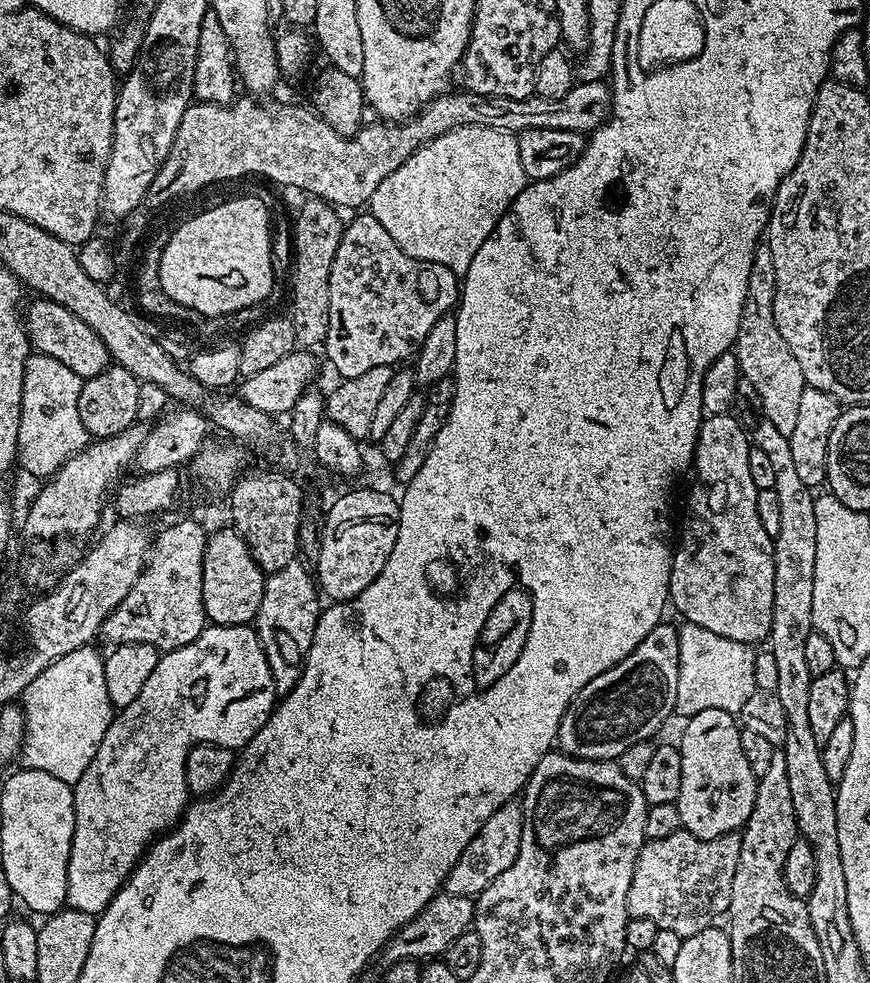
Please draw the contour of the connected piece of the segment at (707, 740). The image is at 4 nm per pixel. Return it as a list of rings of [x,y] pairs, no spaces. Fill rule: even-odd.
[[[702,710],[687,717],[684,733],[678,739],[682,754],[682,790],[676,809],[683,831],[703,840],[739,833],[754,810],[757,776],[742,754],[741,725],[726,710]]]

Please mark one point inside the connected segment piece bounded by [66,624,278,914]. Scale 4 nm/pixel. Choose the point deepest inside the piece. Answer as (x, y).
(218, 690)

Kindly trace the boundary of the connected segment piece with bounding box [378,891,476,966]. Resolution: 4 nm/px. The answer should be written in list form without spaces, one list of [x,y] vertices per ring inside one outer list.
[[[441,891],[414,919],[394,933],[384,951],[380,953],[379,963],[387,966],[399,960],[427,962],[433,958],[443,957],[454,942],[454,938],[462,938],[462,934],[470,931],[475,918],[476,905],[473,897],[455,896]]]

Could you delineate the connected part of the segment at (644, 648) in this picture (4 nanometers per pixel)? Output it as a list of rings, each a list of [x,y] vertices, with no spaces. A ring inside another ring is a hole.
[[[668,623],[656,624],[654,630],[650,630],[650,634],[646,634],[646,638],[642,638],[642,642],[638,642],[638,646],[634,646],[632,653],[626,658],[622,658],[622,662],[618,662],[618,666],[606,670],[606,674],[598,674],[598,678],[594,678],[590,682],[586,682],[586,686],[582,686],[580,693],[576,695],[570,702],[570,706],[565,710],[560,729],[556,731],[559,751],[565,752],[567,756],[577,756],[583,760],[615,761],[622,754],[622,750],[626,750],[626,746],[634,746],[643,740],[651,741],[652,735],[667,722],[668,715],[673,715],[676,712],[676,699],[678,698],[678,628],[675,623],[673,625]]]

